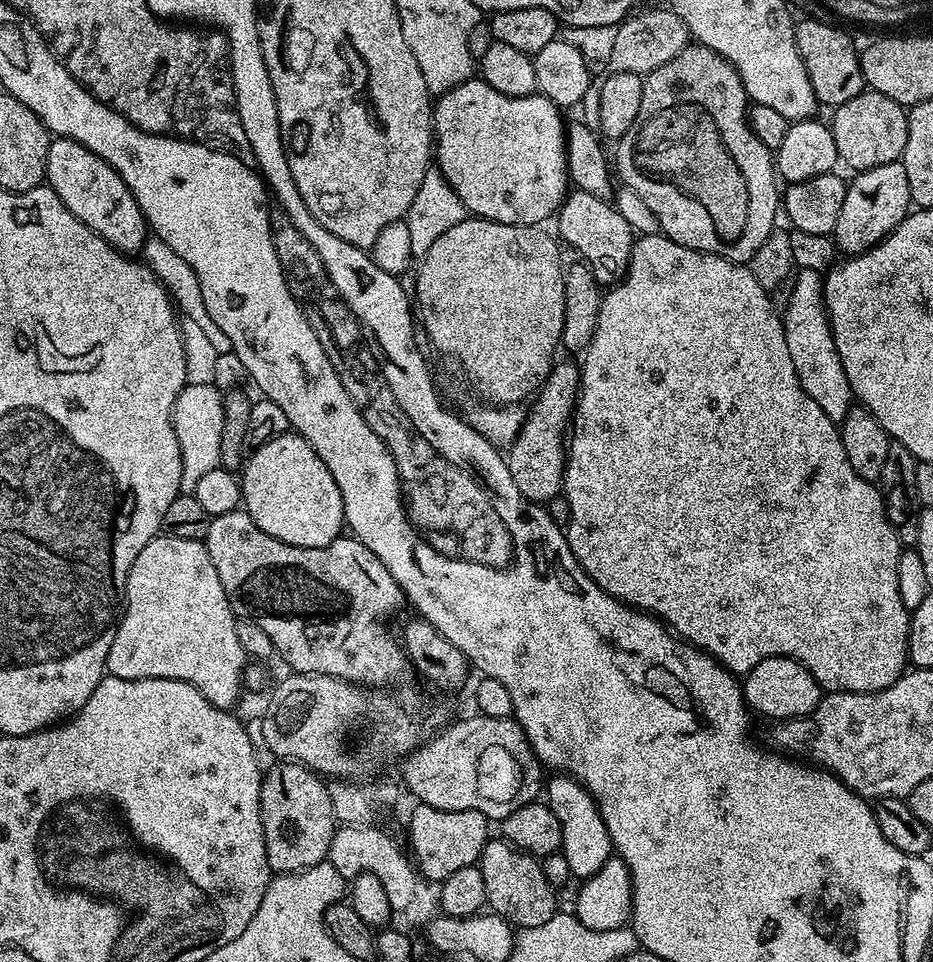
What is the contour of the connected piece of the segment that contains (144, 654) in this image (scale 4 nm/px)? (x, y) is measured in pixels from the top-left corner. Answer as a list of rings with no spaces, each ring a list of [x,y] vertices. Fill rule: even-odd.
[[[163,534],[156,536],[146,542],[142,554],[138,554],[130,566],[124,587],[122,615],[116,626],[114,642],[110,642],[107,675],[127,680],[181,680],[197,688],[214,706],[231,709],[231,704],[240,696],[246,669],[246,655],[235,630],[237,619],[226,598],[226,590],[222,590],[218,570],[214,570],[214,562],[210,562],[208,547],[203,540],[174,538]]]

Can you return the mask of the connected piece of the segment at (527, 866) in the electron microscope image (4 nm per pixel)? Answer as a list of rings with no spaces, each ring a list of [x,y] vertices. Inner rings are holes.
[[[492,838],[482,850],[478,867],[482,882],[486,882],[487,907],[510,925],[520,930],[533,928],[542,926],[542,922],[550,922],[550,918],[557,915],[557,889],[546,882],[546,874],[542,874],[542,866],[537,857],[520,851],[503,838]]]

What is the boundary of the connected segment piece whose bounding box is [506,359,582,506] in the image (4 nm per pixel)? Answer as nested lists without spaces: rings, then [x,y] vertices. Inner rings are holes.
[[[562,360],[553,363],[552,373],[540,385],[539,392],[535,393],[531,401],[532,409],[527,409],[519,434],[506,448],[510,478],[514,478],[514,486],[518,486],[518,494],[541,506],[547,505],[548,501],[561,495],[564,487],[566,437],[574,420],[576,398],[582,387],[581,365]]]

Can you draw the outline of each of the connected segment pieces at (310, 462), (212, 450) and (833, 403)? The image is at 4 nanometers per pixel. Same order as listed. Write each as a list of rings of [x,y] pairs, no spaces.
[[[291,430],[266,442],[257,452],[247,457],[242,468],[240,491],[243,511],[266,534],[278,538],[278,542],[286,542],[290,546],[317,548],[334,542],[345,531],[344,503],[338,490],[338,482],[334,482],[334,474],[330,474],[326,462],[318,458],[314,446],[310,446],[306,438]]]
[[[187,383],[174,402],[172,425],[182,454],[181,493],[195,493],[198,481],[219,465],[224,433],[224,396],[218,389],[216,384]]]
[[[811,266],[804,268],[795,273],[786,310],[783,309],[782,312],[786,344],[789,347],[790,358],[793,359],[795,372],[798,374],[799,384],[806,390],[806,394],[822,407],[828,418],[840,424],[854,404],[852,387],[841,368],[841,359],[834,344],[827,304],[824,301],[823,275]]]

